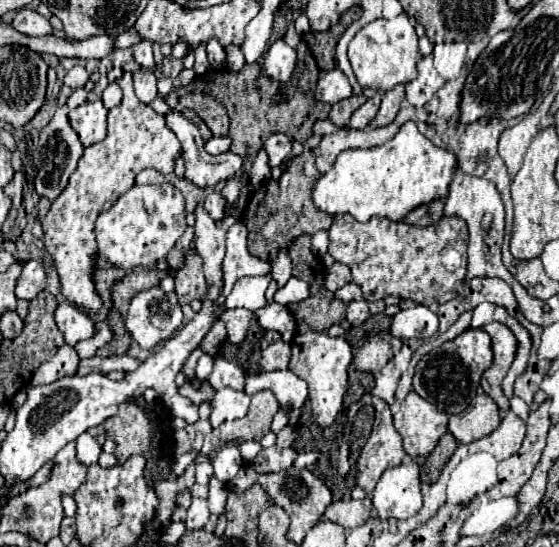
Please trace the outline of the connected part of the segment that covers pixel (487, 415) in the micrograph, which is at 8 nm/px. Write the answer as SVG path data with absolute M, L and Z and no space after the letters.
M481 396L475 402L471 402L479 406L469 406L465 412L449 418L449 432L457 438L457 442L469 444L483 436L489 436L493 430L499 428L501 424L499 408L493 402L493 398L491 398L491 408L489 408L487 400L489 400L487 396Z

